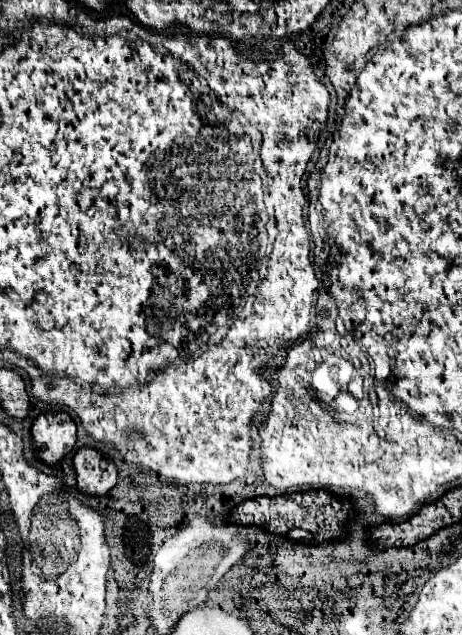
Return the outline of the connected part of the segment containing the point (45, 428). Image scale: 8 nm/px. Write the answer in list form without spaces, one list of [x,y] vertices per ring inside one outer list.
[[[66,412],[40,414],[32,420],[30,434],[36,446],[36,458],[50,466],[60,462],[76,444],[76,424]]]

